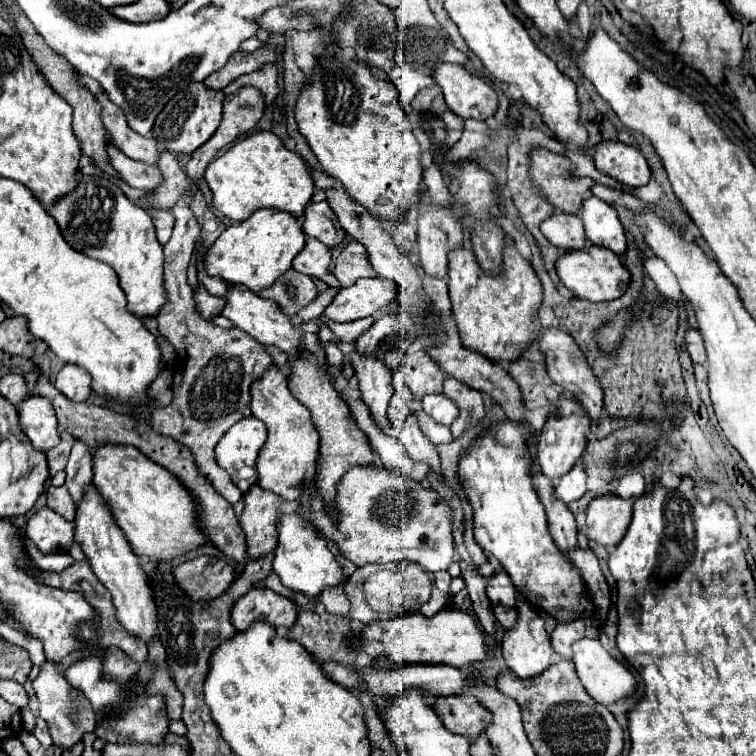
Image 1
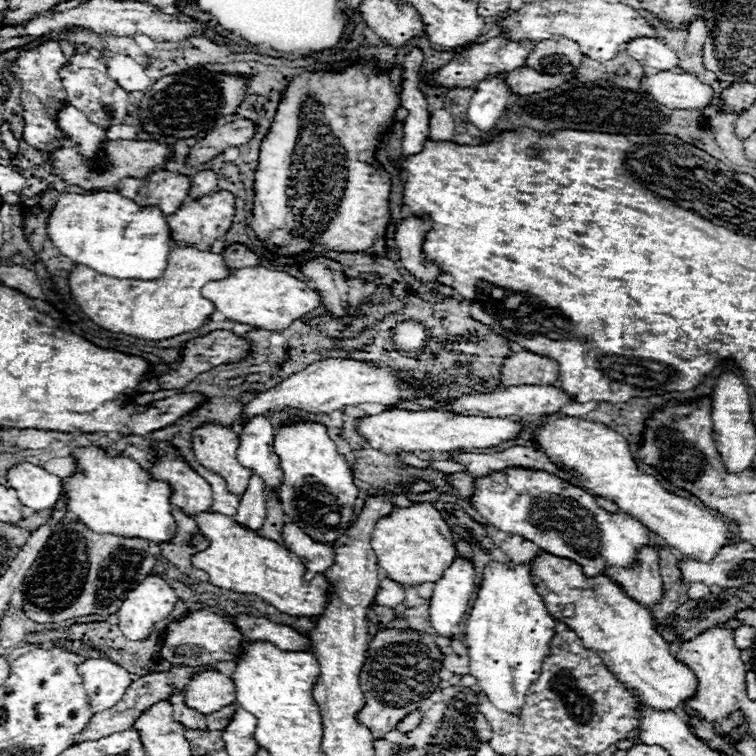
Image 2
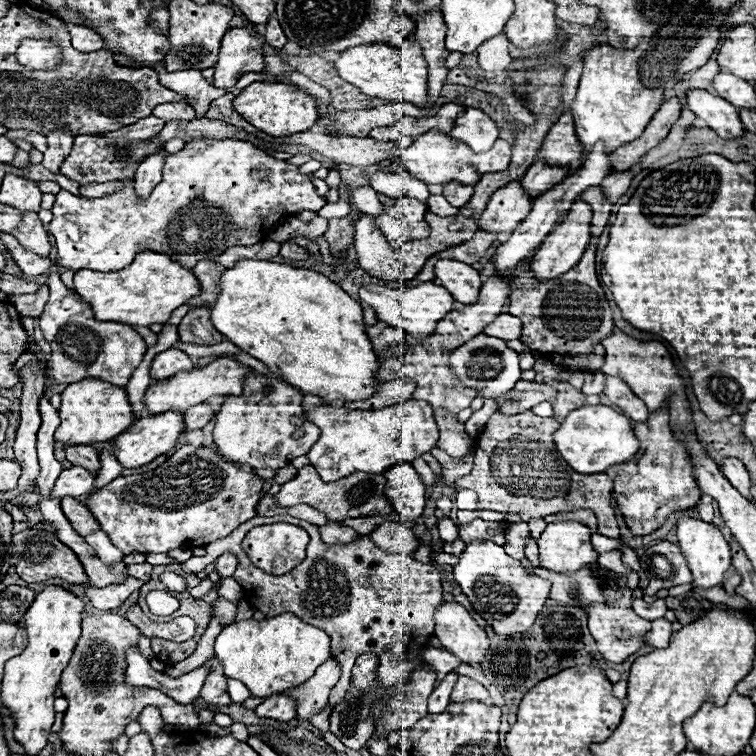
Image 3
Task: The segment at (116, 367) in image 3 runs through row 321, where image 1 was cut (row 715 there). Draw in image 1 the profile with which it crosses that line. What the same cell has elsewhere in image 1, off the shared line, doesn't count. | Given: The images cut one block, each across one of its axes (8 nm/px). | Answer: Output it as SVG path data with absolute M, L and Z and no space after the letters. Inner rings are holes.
M44 662L42 670L40 670L40 676L34 680L34 692L36 692L38 704L40 704L40 718L46 720L46 724L50 728L52 742L56 746L70 748L70 746L74 746L74 744L78 744L82 740L84 732L92 732L94 730L96 714L92 710L90 702L86 700L86 696L82 692L78 692L76 688L72 688L66 682L66 678L62 676L60 670L62 670L60 666Z

